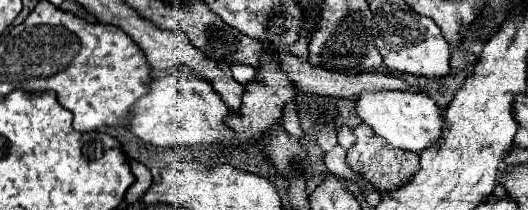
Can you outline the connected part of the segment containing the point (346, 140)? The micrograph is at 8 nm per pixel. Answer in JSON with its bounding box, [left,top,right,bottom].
[338,127,356,151]

